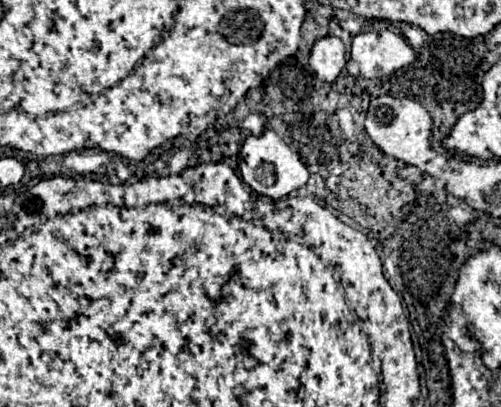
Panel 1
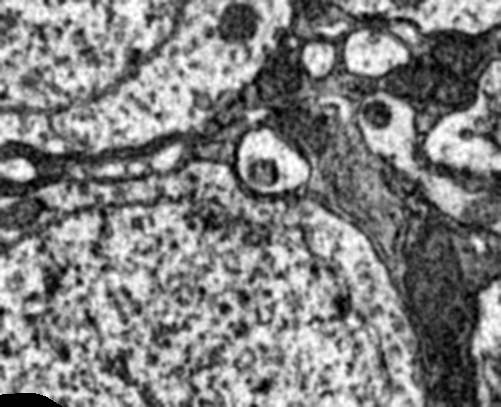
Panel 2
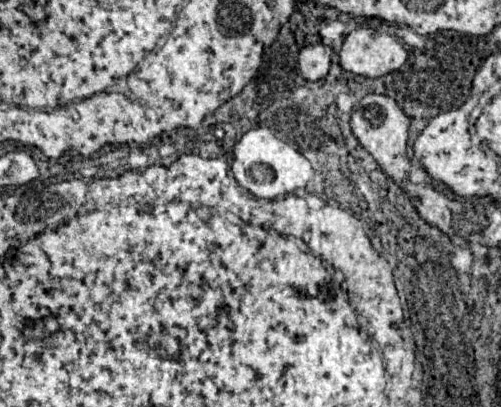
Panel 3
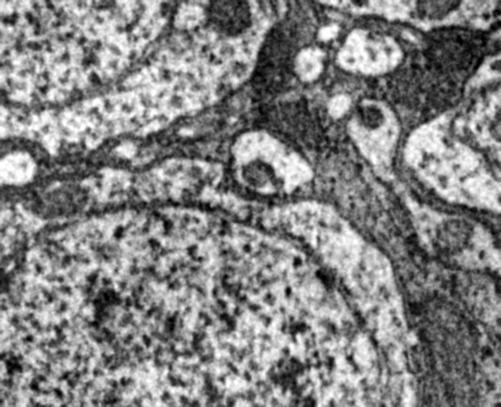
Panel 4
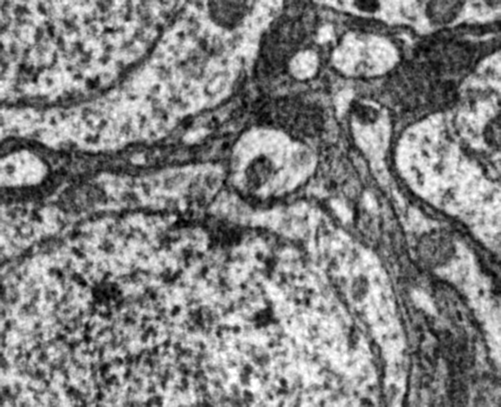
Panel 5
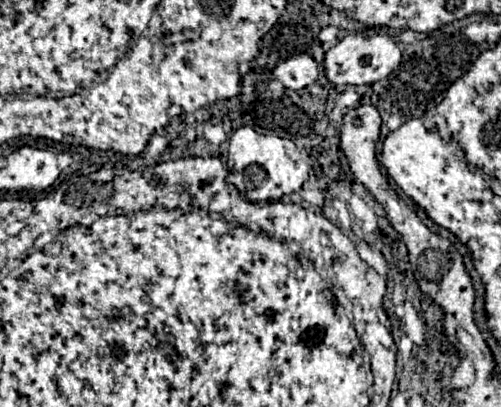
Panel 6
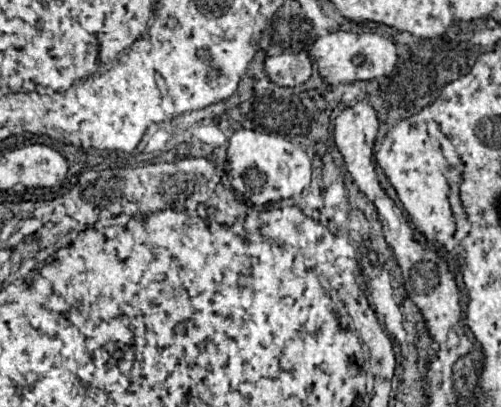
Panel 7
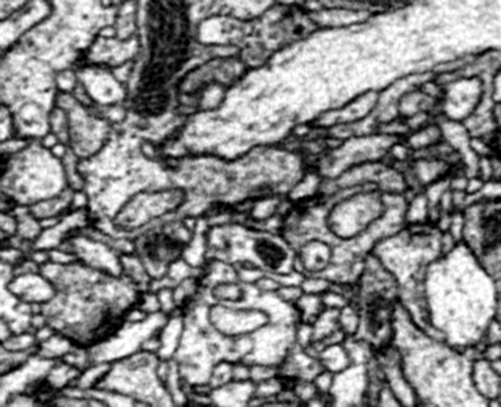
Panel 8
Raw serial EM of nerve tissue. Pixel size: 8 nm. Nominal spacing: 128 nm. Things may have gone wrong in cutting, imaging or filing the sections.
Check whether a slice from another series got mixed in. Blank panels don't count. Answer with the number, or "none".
8

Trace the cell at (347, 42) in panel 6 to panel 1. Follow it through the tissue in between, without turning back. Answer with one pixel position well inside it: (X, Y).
(381, 53)

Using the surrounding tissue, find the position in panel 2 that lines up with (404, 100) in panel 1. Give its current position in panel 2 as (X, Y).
(401, 99)

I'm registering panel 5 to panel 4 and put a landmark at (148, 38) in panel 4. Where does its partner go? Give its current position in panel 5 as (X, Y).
(153, 38)

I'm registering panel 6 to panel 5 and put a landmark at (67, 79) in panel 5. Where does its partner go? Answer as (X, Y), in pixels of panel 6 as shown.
(65, 73)

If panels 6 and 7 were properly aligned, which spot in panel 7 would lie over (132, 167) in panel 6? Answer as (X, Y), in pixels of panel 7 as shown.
(128, 166)

